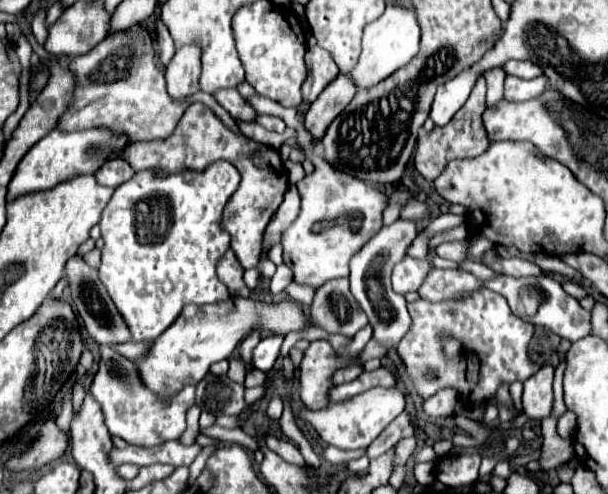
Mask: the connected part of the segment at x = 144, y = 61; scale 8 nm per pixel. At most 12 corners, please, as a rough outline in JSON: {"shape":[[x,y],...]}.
{"shape":[[143,26],[69,62],[75,100],[57,128],[165,140],[200,91],[173,100]]}

